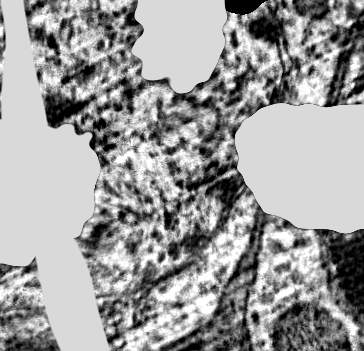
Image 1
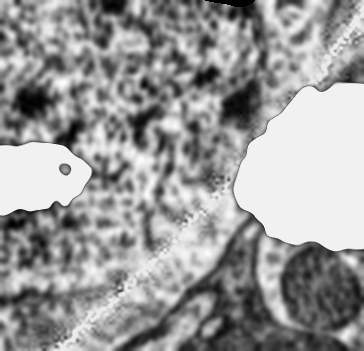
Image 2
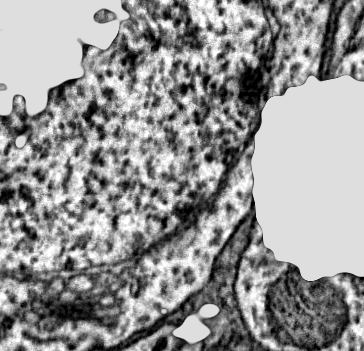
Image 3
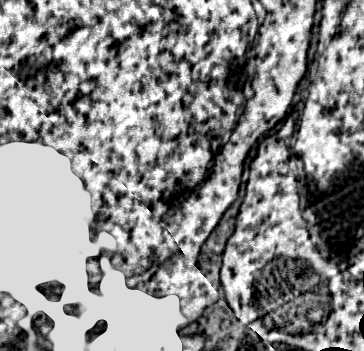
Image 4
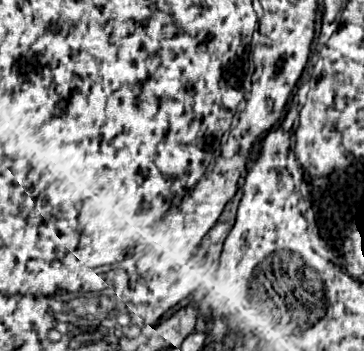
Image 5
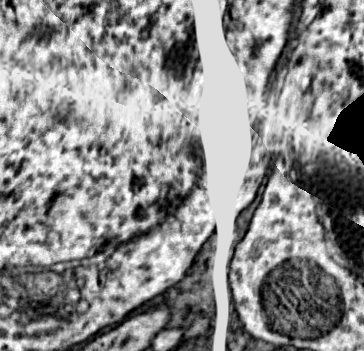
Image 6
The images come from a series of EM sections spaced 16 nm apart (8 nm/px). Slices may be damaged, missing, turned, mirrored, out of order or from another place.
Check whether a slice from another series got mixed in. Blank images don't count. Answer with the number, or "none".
none

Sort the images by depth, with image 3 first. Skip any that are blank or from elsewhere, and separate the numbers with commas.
3, 4, 1, 6, 5, 2

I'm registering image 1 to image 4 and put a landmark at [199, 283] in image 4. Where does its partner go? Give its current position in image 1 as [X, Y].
[191, 302]

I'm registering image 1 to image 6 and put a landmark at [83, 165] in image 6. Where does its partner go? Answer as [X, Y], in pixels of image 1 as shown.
[119, 200]

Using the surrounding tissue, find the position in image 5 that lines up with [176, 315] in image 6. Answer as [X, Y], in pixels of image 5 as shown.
[199, 319]

